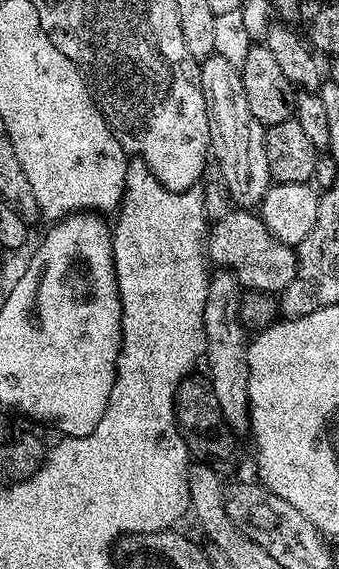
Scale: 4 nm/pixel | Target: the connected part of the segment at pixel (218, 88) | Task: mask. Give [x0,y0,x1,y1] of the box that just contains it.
[200,53,271,209]

